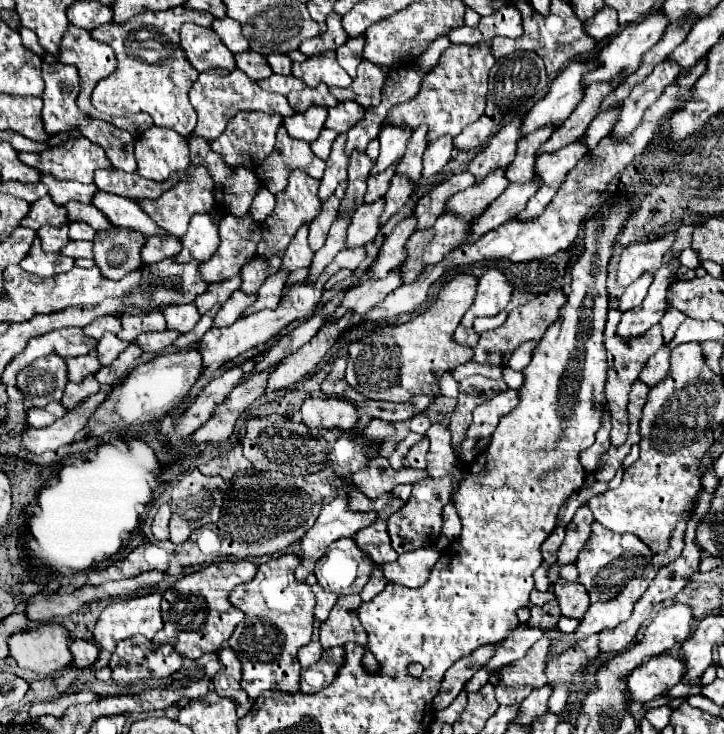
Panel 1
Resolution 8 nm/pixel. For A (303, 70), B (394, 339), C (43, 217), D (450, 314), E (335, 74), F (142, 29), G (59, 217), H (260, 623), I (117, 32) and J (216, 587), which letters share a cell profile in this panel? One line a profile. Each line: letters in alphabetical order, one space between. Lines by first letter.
A E
B D
C G
F I
H
J

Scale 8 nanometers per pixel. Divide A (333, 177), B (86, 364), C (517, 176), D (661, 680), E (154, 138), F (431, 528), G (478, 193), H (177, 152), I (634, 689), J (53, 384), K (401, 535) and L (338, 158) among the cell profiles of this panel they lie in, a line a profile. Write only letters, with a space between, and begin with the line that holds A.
A L
B
C
D I
E H
F K
G
J

